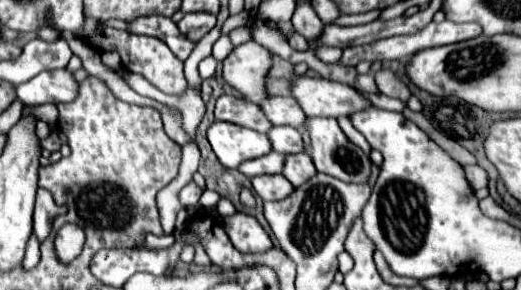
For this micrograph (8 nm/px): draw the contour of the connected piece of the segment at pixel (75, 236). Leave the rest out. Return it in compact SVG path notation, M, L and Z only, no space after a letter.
M75 225L61 227L57 233L57 259L61 263L71 263L79 257L85 245L85 231Z

